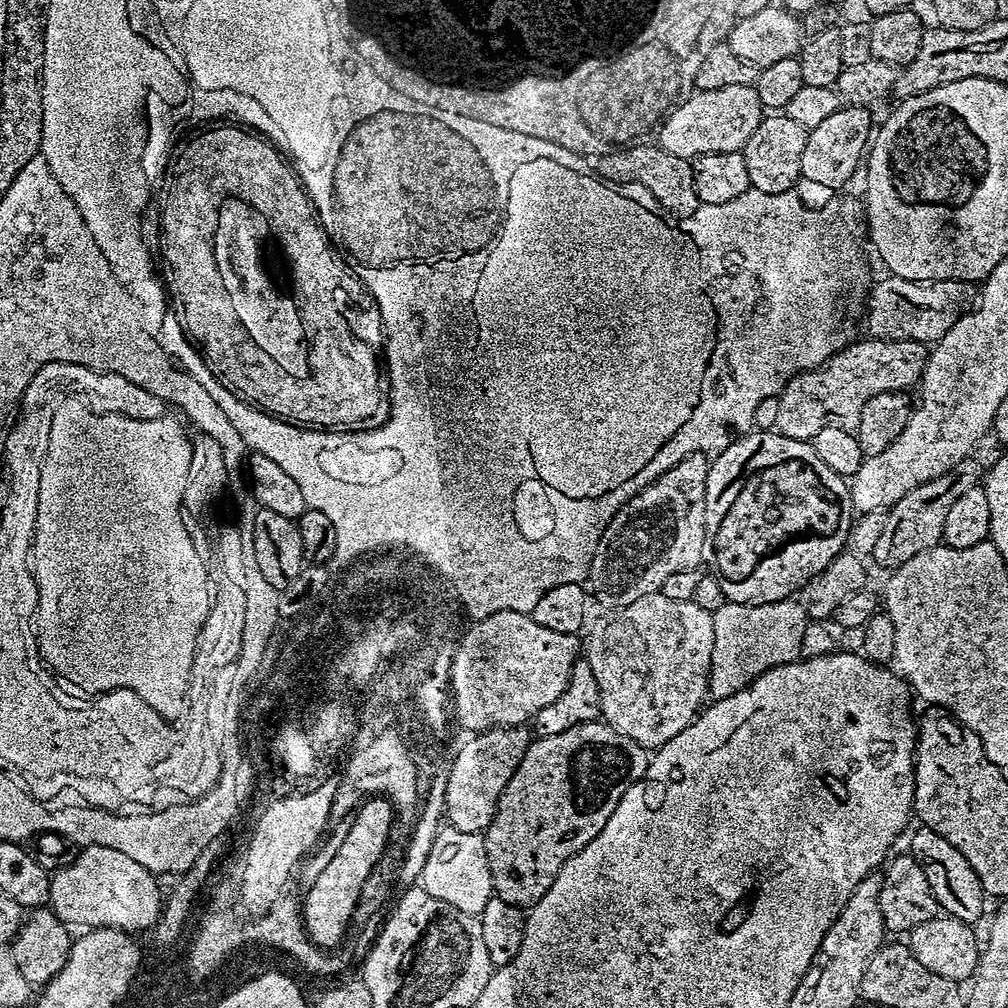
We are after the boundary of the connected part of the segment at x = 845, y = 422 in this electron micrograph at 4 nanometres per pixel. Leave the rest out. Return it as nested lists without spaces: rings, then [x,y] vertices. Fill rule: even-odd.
[[[875,338],[857,339],[836,352],[819,368],[807,368],[805,372],[797,372],[784,383],[780,395],[777,396],[778,418],[775,431],[786,438],[811,442],[823,428],[855,426],[860,421],[862,406],[874,396],[882,392],[907,393],[908,388],[915,389],[924,375],[928,364],[929,349],[913,340],[877,340]]]

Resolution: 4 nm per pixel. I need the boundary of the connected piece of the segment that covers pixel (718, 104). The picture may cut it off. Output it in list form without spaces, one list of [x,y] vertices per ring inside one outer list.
[[[751,84],[722,86],[718,90],[693,93],[689,100],[681,99],[664,117],[658,129],[659,147],[689,162],[706,154],[741,151],[762,119],[762,105],[755,87]]]

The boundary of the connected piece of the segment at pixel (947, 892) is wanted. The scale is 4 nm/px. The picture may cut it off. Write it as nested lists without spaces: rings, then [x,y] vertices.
[[[923,826],[917,829],[907,851],[914,862],[922,866],[926,879],[930,882],[930,890],[934,890],[934,898],[947,915],[964,924],[975,925],[976,919],[984,912],[986,893],[982,882],[978,882],[978,874],[974,874],[974,866],[970,866],[970,862],[966,862],[966,858],[962,858],[962,854],[958,854],[958,850],[954,850],[954,846],[946,842],[946,838],[942,838],[942,834],[934,834],[934,830]]]

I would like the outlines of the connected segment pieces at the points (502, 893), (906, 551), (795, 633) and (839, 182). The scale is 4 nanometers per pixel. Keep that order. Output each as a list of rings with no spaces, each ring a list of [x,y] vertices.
[[[603,722],[570,726],[570,730],[562,730],[562,734],[533,739],[498,798],[490,826],[482,833],[494,895],[525,910],[536,904],[538,898],[554,886],[554,878],[558,878],[558,870],[562,870],[565,862],[585,848],[600,833],[602,826],[606,826],[622,794],[644,776],[649,759],[649,753],[642,745],[626,738],[626,734],[618,734],[618,730]]]
[[[969,458],[960,460],[946,474],[920,484],[914,490],[910,490],[910,494],[898,498],[898,502],[894,502],[894,506],[887,509],[882,534],[874,546],[871,559],[877,560],[885,570],[891,570],[914,558],[914,554],[922,554],[922,550],[937,547],[944,538],[942,526],[946,510],[950,508],[954,498],[958,498],[958,494],[964,494],[966,490],[977,487],[981,480],[982,468],[980,472],[979,462],[975,458]]]
[[[789,598],[769,604],[725,602],[712,613],[714,650],[708,675],[708,691],[717,700],[742,690],[755,678],[779,664],[788,664],[801,655],[802,634],[810,623],[807,607]]]
[[[842,106],[834,110],[828,118],[818,122],[818,126],[808,129],[806,138],[806,150],[802,150],[802,170],[801,177],[805,181],[817,184],[820,188],[840,188],[856,172],[856,167],[861,167],[866,156],[866,149],[870,143],[870,133],[873,131],[872,116],[867,107],[864,106]]]

